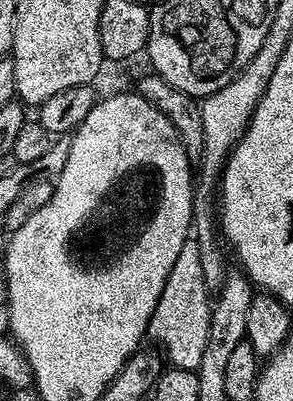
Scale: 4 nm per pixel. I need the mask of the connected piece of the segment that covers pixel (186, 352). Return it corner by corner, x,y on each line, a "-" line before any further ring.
190,240
183,244
179,260
175,260
175,268
171,268
171,276
166,280
163,292
155,304
155,312
147,331
148,337
153,337
162,346
160,349
170,367
196,371
199,360
203,360
203,348
207,348
210,313
211,295
203,280
199,244

